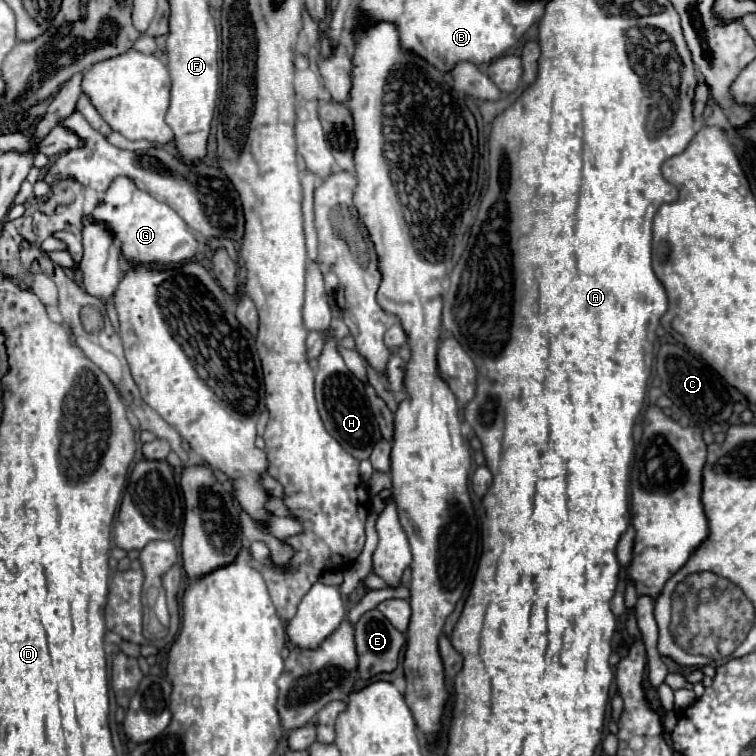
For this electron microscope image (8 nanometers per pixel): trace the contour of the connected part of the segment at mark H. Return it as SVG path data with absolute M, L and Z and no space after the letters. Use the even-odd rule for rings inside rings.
M328 338L316 370L316 404L322 416L326 430L340 442L340 446L352 456L364 460L370 456L374 444L382 438L372 408L368 404L368 396L364 392L364 384L346 368L342 356L338 354L336 338Z

